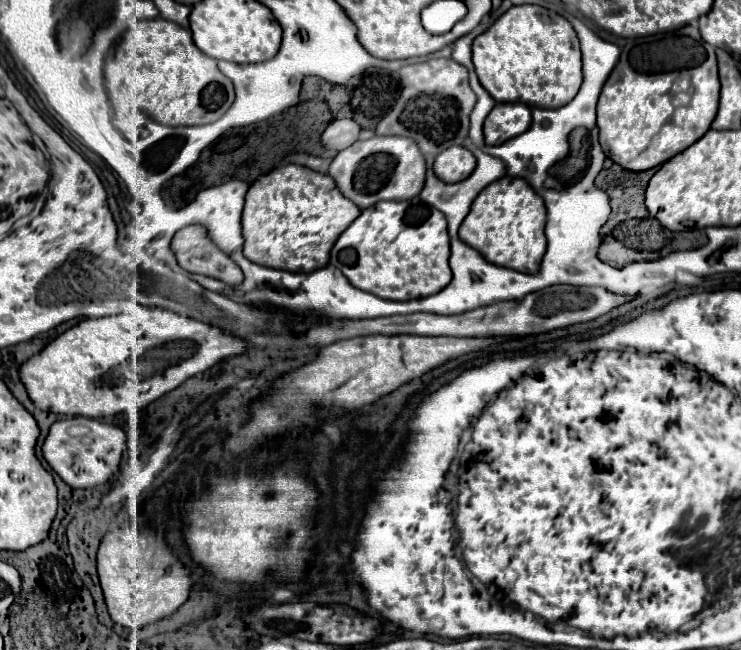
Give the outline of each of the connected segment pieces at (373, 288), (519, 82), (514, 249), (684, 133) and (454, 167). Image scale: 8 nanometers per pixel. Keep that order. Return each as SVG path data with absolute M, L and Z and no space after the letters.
M414 198L410 202L380 202L372 208L362 210L360 216L336 240L332 248L330 264L342 270L342 274L356 288L368 290L378 298L412 300L412 298L424 298L428 294L436 294L452 280L448 258L450 258L450 238L448 238L444 214L424 204L422 200Z
M512 6L474 40L472 50L480 84L496 102L560 108L580 90L582 62L578 36L566 18L542 6Z
M502 176L478 194L470 214L464 218L458 230L458 236L496 266L510 266L518 272L536 274L546 252L544 224L546 208L534 188L524 178Z
M684 26L672 34L658 34L658 70L636 72L624 52L602 88L598 98L598 128L604 154L632 172L668 162L710 130L718 112L718 94L716 48L700 38L698 28Z
M452 146L440 152L434 162L434 174L444 182L460 182L476 168L474 154L464 146Z

